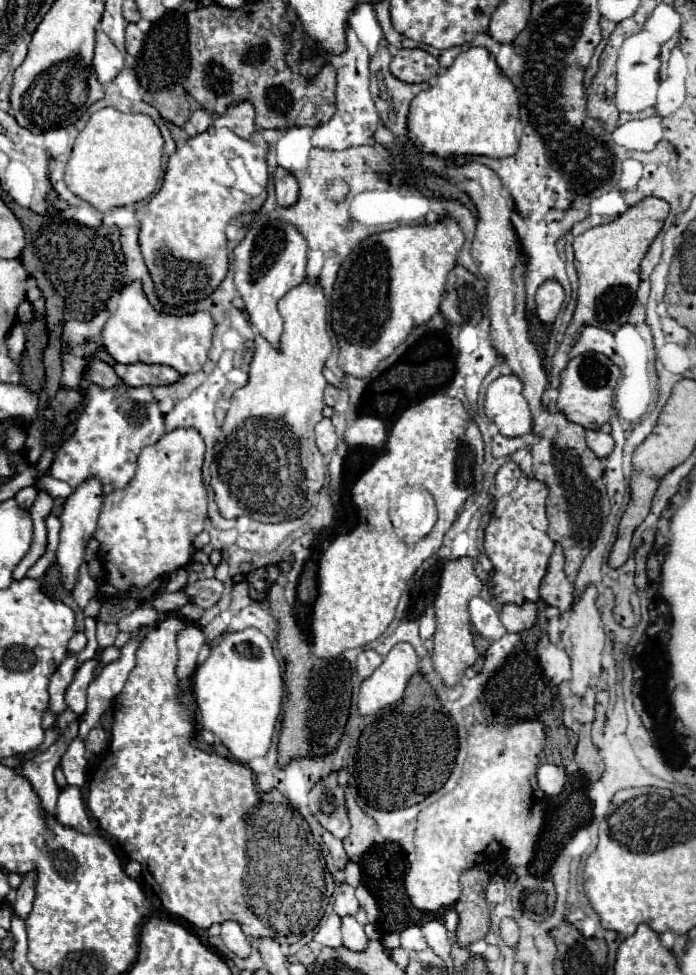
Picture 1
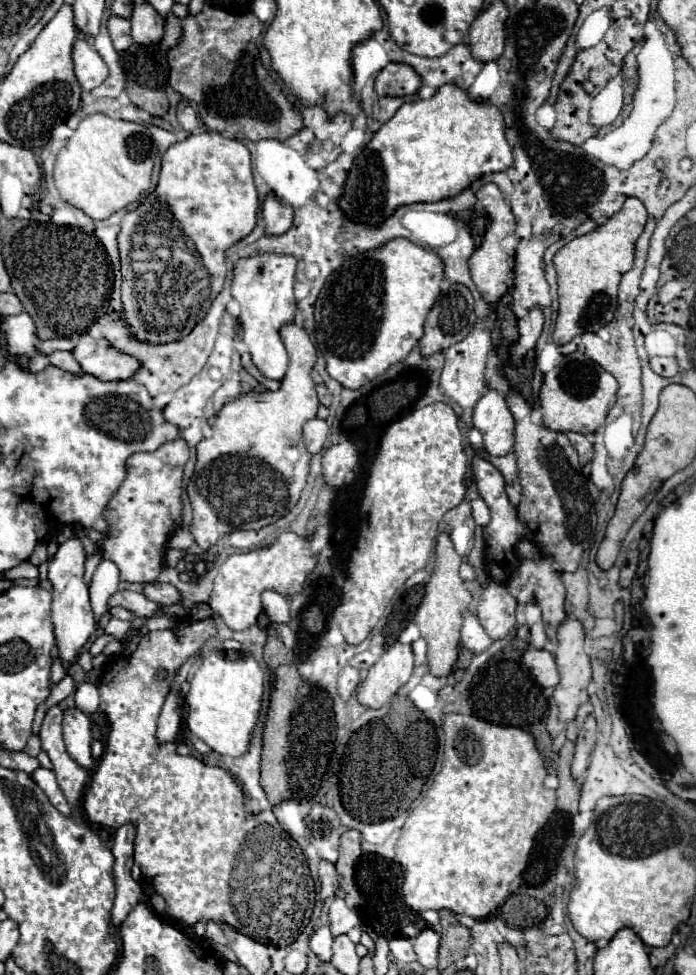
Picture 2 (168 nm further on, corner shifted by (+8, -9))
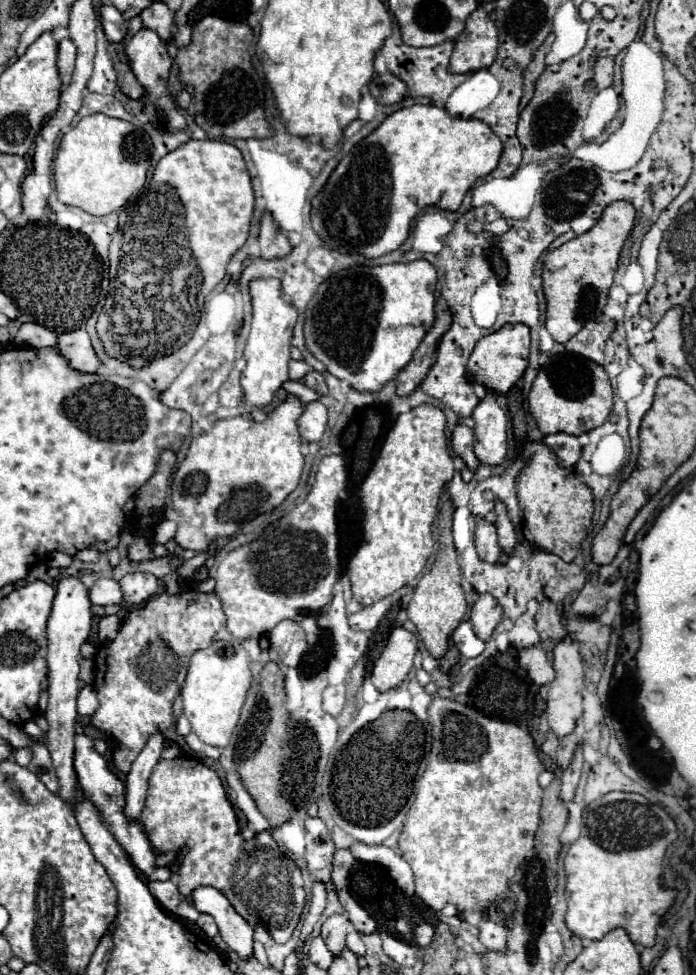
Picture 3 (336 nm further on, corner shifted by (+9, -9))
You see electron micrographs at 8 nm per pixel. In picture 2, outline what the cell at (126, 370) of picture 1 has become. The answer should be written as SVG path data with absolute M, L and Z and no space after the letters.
M87 334L81 336L73 356L87 374L99 380L129 380L141 370L137 358L113 348L107 340L93 340Z

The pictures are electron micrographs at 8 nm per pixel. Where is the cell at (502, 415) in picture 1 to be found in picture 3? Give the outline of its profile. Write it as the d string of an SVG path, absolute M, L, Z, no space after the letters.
M488 392L486 398L478 402L472 412L472 418L476 436L476 458L480 460L480 464L488 466L502 464L508 454L508 418L498 406L492 392Z

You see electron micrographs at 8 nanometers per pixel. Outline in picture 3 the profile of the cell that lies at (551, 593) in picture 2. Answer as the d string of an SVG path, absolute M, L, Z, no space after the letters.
M544 600L540 604L540 610L536 614L536 630L540 634L540 646L546 650L548 656L552 656L554 646L568 634L566 628L562 626L562 616L558 614L554 602Z

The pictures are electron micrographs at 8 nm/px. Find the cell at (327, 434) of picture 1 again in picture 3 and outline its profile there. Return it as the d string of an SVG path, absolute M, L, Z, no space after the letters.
M316 400L304 404L304 412L298 418L298 432L306 442L318 442L328 426L328 410L326 406Z

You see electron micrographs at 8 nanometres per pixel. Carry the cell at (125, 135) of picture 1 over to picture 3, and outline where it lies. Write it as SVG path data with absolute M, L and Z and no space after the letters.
M90 114L62 136L56 152L54 186L58 200L82 208L92 216L106 216L120 210L134 194L138 194L146 182L148 166L150 142L144 130L120 118Z

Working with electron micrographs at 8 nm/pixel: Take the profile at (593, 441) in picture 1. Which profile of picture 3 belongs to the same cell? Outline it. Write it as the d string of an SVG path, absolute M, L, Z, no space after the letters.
M570 434L544 436L544 444L548 448L552 448L552 452L558 456L560 464L564 464L564 468L574 466L578 462L578 458L580 458L580 452L582 452L582 446L580 446L578 438L570 436Z

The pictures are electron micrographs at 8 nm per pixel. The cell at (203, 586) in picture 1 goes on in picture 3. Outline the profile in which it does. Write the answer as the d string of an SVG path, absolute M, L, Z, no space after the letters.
M134 572L134 574L126 574L120 578L120 590L124 592L124 600L120 602L120 606L128 606L128 604L144 604L148 598L152 598L160 584L156 580L156 576L146 574L146 572Z

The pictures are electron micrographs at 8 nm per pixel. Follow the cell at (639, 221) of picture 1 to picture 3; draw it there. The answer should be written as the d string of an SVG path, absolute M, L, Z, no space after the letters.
M612 202L604 208L596 226L572 238L544 258L542 290L546 296L546 330L556 342L568 342L588 320L596 320L606 306L608 288L618 268L620 250L634 228L636 210L630 202Z

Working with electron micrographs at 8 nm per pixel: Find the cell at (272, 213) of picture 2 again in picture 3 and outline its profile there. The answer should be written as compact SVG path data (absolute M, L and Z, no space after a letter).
M270 214L262 216L258 242L260 242L260 256L264 256L264 260L274 260L276 256L286 256L292 250L286 236L276 228Z

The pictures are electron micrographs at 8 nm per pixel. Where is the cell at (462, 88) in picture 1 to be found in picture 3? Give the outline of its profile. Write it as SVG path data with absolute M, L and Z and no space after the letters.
M434 104L400 108L338 162L326 182L326 198L324 188L312 198L312 228L328 248L342 254L360 254L364 258L384 256L404 244L414 216L424 206L428 206L428 202L422 202L422 198L418 196L422 190L442 190L438 200L430 204L442 210L456 212L466 192L478 182L478 178L490 174L496 168L500 152L500 138L488 128L488 124L480 120L450 116L446 108Z

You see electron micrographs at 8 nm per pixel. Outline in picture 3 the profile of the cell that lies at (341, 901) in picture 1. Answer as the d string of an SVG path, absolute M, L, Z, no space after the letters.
M334 914L322 924L322 934L320 936L326 942L328 950L334 956L338 956L346 948L346 936L348 936L350 930L354 930L354 926L346 918L346 914Z

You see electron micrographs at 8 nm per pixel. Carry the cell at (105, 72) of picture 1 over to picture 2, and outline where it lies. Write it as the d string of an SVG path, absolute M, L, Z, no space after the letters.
M77 38L73 44L73 62L75 62L75 76L83 90L93 90L101 86L109 76L107 64L101 60L91 42L83 38Z

